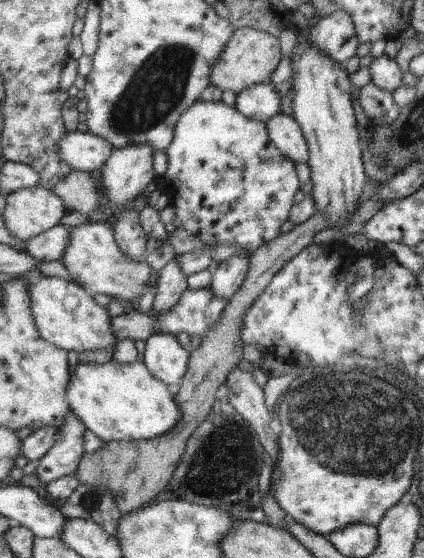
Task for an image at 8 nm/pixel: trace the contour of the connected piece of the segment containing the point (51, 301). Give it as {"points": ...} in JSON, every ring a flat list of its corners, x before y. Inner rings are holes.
{"points":[[42,276,38,282,28,284,28,296,40,337,49,344,67,353,115,351,119,340,112,330,108,309,96,303,94,295,76,282,56,276]]}

